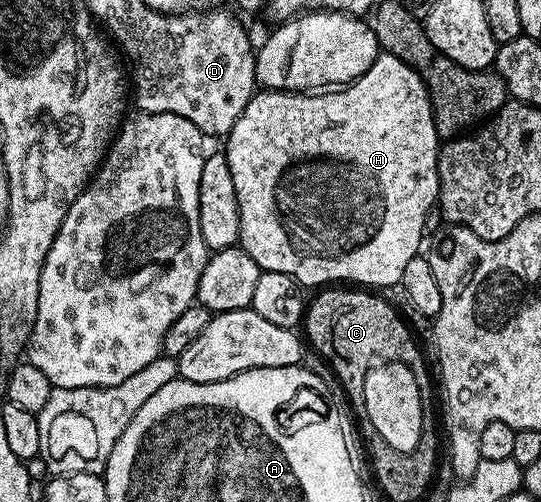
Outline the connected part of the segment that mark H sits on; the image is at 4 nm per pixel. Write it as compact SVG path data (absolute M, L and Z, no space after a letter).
M381 53L373 61L373 65L364 75L357 77L355 82L340 86L338 89L327 89L322 93L304 93L302 91L268 91L266 89L256 90L251 96L249 105L245 105L245 109L241 113L241 117L237 117L237 121L233 125L233 129L225 136L225 154L229 161L229 173L233 173L233 189L237 189L237 209L239 210L239 242L238 246L243 248L245 253L249 253L249 257L253 257L253 261L257 261L260 272L272 271L273 273L285 273L292 275L295 282L304 288L315 287L322 288L324 285L335 285L342 281L347 285L362 285L367 289L383 289L379 287L391 287L402 284L403 274L405 273L405 265L409 265L409 261L413 261L413 257L420 254L421 247L419 242L423 239L423 226L427 223L427 214L433 211L439 197L439 174L437 173L437 161L439 160L439 149L441 146L441 137L435 128L435 118L433 117L433 109L431 108L431 94L427 92L425 81L416 71L410 67L405 61L401 61L392 55Z

